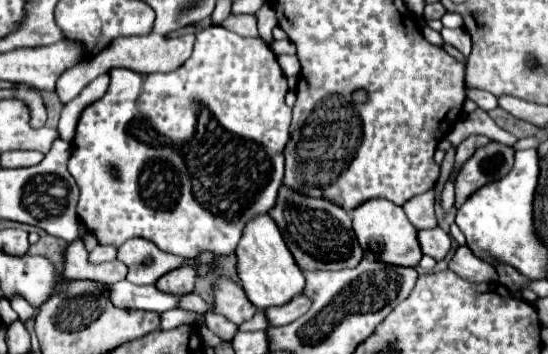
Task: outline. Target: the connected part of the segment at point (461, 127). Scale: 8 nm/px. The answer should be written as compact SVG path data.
M479 108L468 114L464 120L459 120L451 128L447 138L451 140L453 146L459 146L467 136L471 135L484 135L491 140L499 140L503 144L509 144L509 146L513 146L517 142L517 138L513 134L509 134L497 126L488 113L479 110Z

